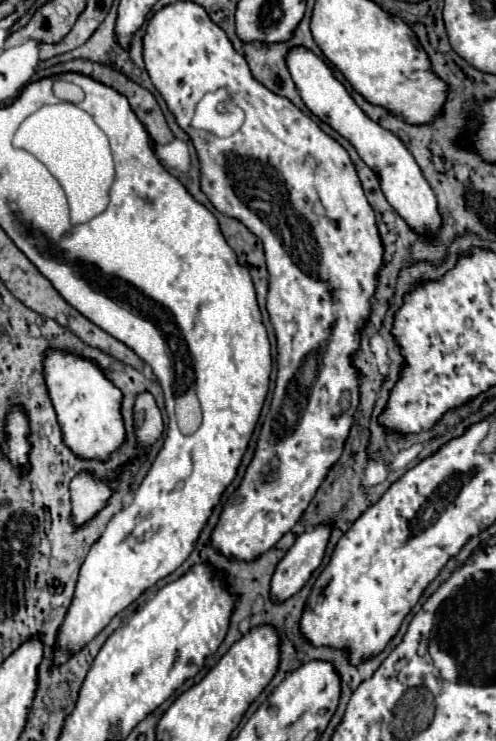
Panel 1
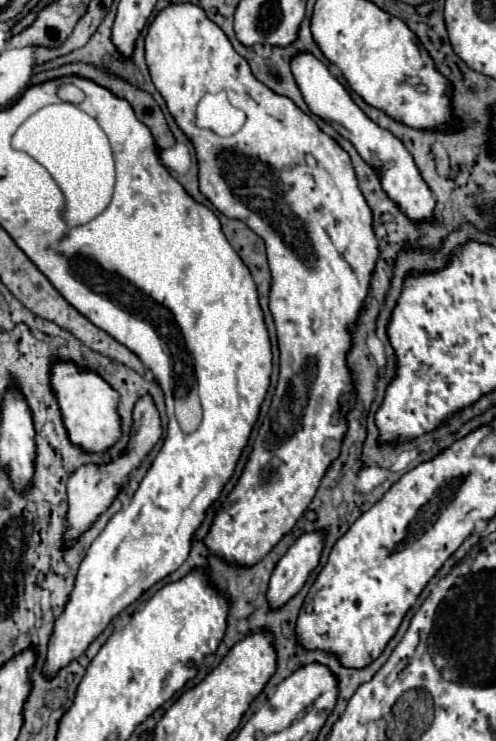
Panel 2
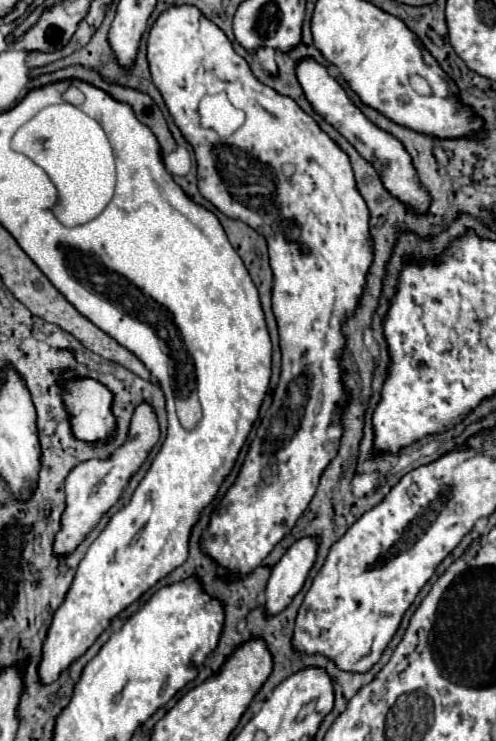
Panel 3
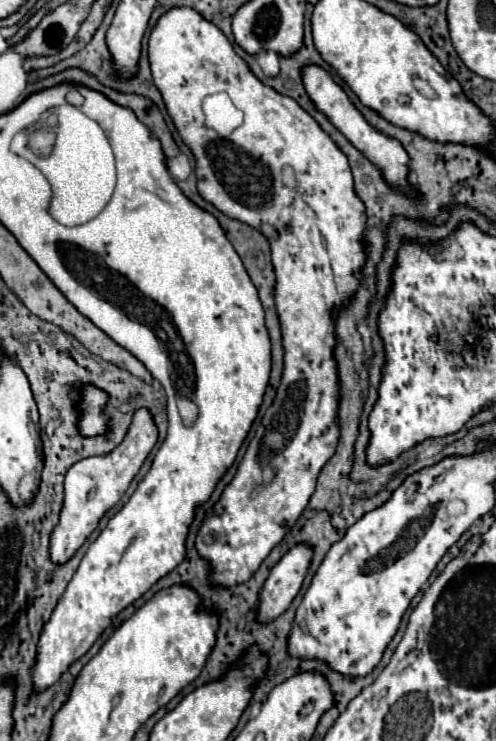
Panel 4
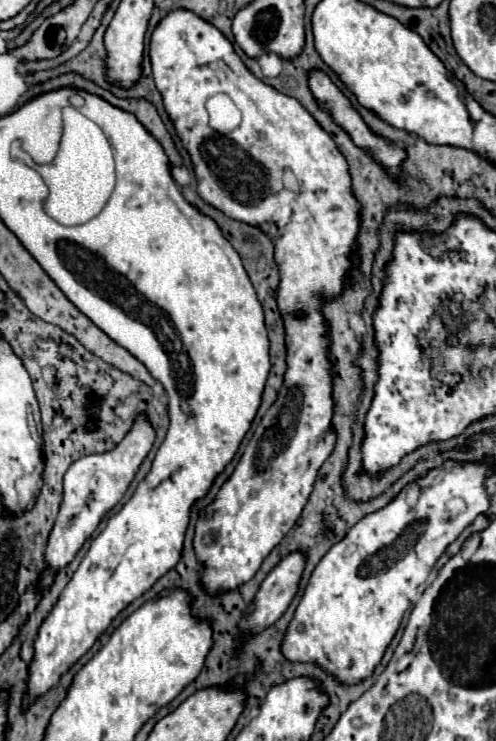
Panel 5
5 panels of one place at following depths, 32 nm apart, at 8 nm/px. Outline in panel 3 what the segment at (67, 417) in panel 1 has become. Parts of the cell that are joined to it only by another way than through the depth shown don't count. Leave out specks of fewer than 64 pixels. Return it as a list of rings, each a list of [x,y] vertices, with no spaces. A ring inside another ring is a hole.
[[[70,376],[60,378],[58,386],[62,390],[62,402],[68,414],[68,424],[72,436],[86,444],[108,444],[116,436],[116,416],[112,412],[114,392],[108,390],[102,382],[90,376]]]

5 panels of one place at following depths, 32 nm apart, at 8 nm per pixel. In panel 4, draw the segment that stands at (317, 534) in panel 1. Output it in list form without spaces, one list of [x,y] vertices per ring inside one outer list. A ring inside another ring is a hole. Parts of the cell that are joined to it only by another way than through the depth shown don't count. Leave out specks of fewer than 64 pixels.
[[[300,542],[292,546],[272,568],[262,590],[260,620],[274,620],[290,606],[294,596],[302,588],[304,576],[312,562],[312,552],[312,544]]]

